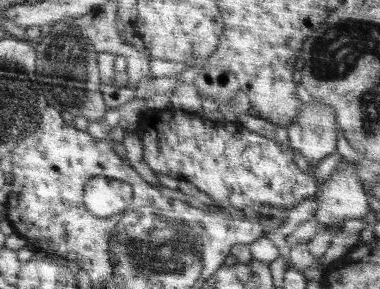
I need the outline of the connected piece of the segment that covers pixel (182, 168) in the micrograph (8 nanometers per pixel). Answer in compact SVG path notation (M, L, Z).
M156 109L145 112L137 129L135 129L144 146L145 155L143 160L155 172L168 174L176 180L189 180L192 184L198 186L210 196L217 200L216 204L226 204L234 206L242 211L244 208L251 208L256 213L260 209L272 206L274 209L286 209L290 211L293 206L300 204L304 198L312 197L316 192L316 182L314 182L314 171L304 174L300 168L292 162L294 152L286 144L276 144L272 140L262 138L256 132L244 130L242 126L236 126L236 123L214 122L203 116L191 115L182 110L174 109Z

